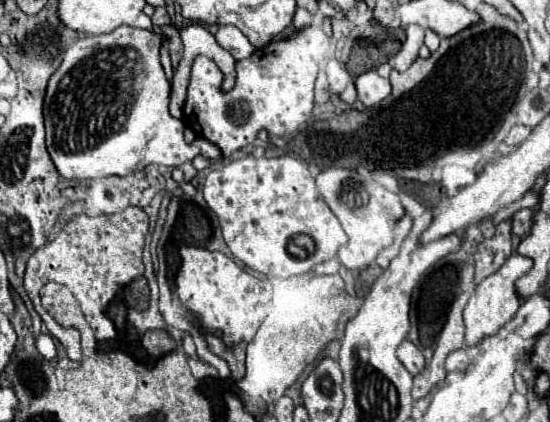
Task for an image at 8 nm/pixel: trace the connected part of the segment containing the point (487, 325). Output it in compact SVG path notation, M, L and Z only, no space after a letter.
M512 254L506 264L492 276L488 276L484 282L480 282L472 294L472 298L468 300L466 308L464 308L464 324L466 324L466 344L472 348L472 346L478 346L484 338L488 336L494 336L502 324L506 324L506 320L510 320L514 316L514 312L518 310L520 306L520 300L516 296L516 286L514 282L526 274L528 270L532 268L532 260L530 258L524 258L524 256L518 256L518 254Z

